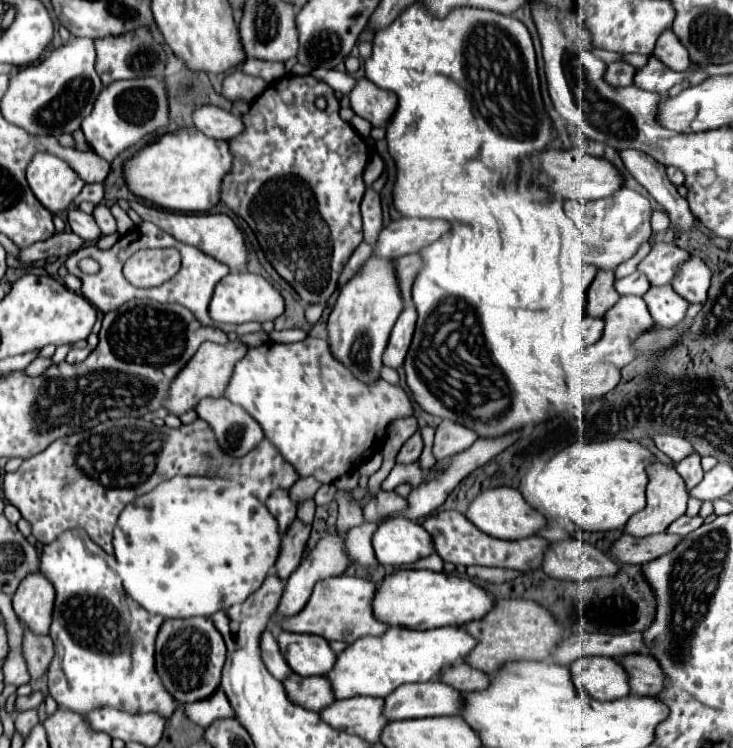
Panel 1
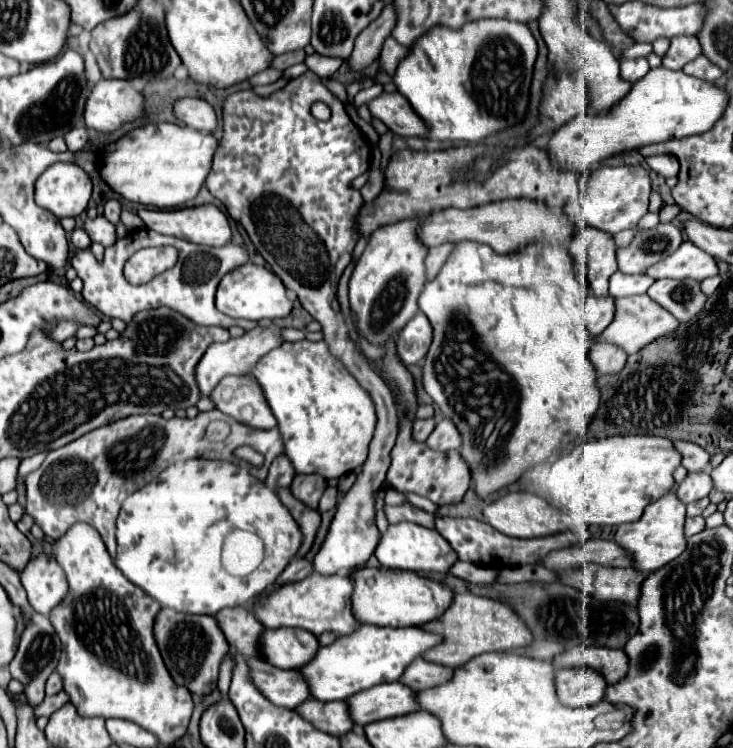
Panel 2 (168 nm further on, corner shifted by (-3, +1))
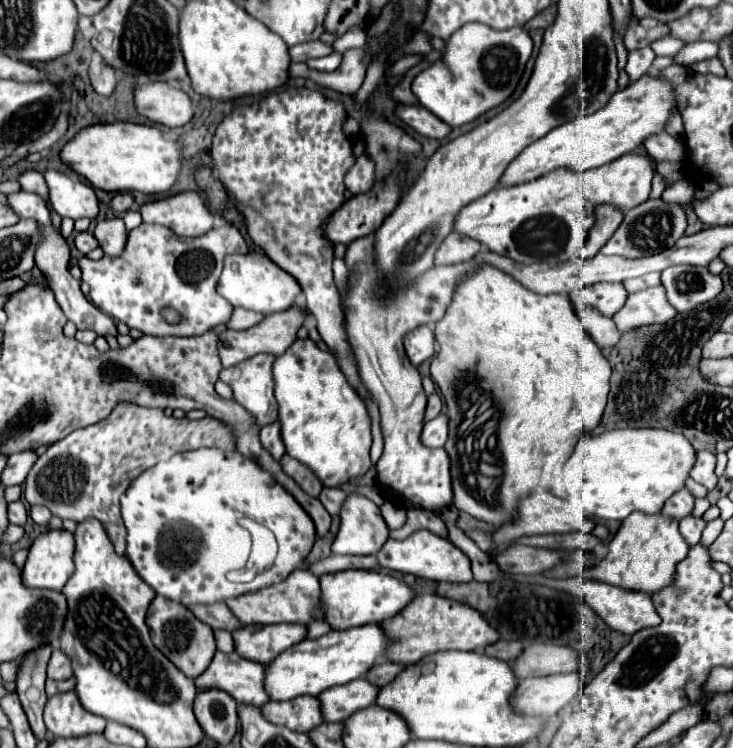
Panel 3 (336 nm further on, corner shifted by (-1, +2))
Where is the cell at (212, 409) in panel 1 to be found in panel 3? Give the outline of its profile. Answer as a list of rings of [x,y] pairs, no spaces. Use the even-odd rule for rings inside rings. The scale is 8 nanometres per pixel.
[[[258,354],[220,372],[220,380],[232,388],[234,400],[254,416],[258,426],[266,426],[278,420],[272,362],[274,356]]]

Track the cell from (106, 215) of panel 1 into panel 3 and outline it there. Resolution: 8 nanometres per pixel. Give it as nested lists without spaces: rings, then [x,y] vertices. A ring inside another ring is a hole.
[[[118,192],[114,198],[112,198],[112,202],[110,202],[110,206],[112,206],[112,210],[116,212],[116,214],[124,214],[130,206],[132,206],[132,196],[128,194],[128,192]]]

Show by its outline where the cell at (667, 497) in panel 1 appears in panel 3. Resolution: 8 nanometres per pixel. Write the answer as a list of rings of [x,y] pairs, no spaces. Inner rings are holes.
[[[662,512],[654,516],[646,514],[630,514],[618,528],[616,536],[608,544],[608,554],[602,562],[598,562],[592,570],[586,570],[584,578],[594,578],[606,584],[614,584],[628,590],[640,590],[646,594],[654,594],[668,586],[674,578],[676,564],[688,554],[690,546],[682,540],[678,532],[680,520],[672,520],[670,516],[662,516]]]

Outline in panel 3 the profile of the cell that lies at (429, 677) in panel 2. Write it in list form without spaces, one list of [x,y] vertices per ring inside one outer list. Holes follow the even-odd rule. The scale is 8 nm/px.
[[[382,660],[382,664],[378,664],[376,668],[372,668],[368,674],[366,674],[366,680],[370,680],[372,684],[378,684],[380,688],[394,682],[396,676],[406,670],[406,666],[402,664],[396,664],[392,660]]]

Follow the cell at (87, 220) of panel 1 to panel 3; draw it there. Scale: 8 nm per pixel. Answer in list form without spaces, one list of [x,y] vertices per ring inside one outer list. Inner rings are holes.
[[[110,218],[110,220],[98,220],[94,228],[94,238],[98,240],[100,248],[108,256],[118,256],[124,250],[128,232],[124,228],[122,218]]]

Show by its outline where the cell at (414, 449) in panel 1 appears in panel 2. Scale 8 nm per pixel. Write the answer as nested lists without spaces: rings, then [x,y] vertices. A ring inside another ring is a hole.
[[[428,417],[428,419],[416,419],[416,421],[414,421],[414,439],[416,439],[416,441],[426,441],[428,435],[432,433],[434,425],[436,425],[434,417]]]

